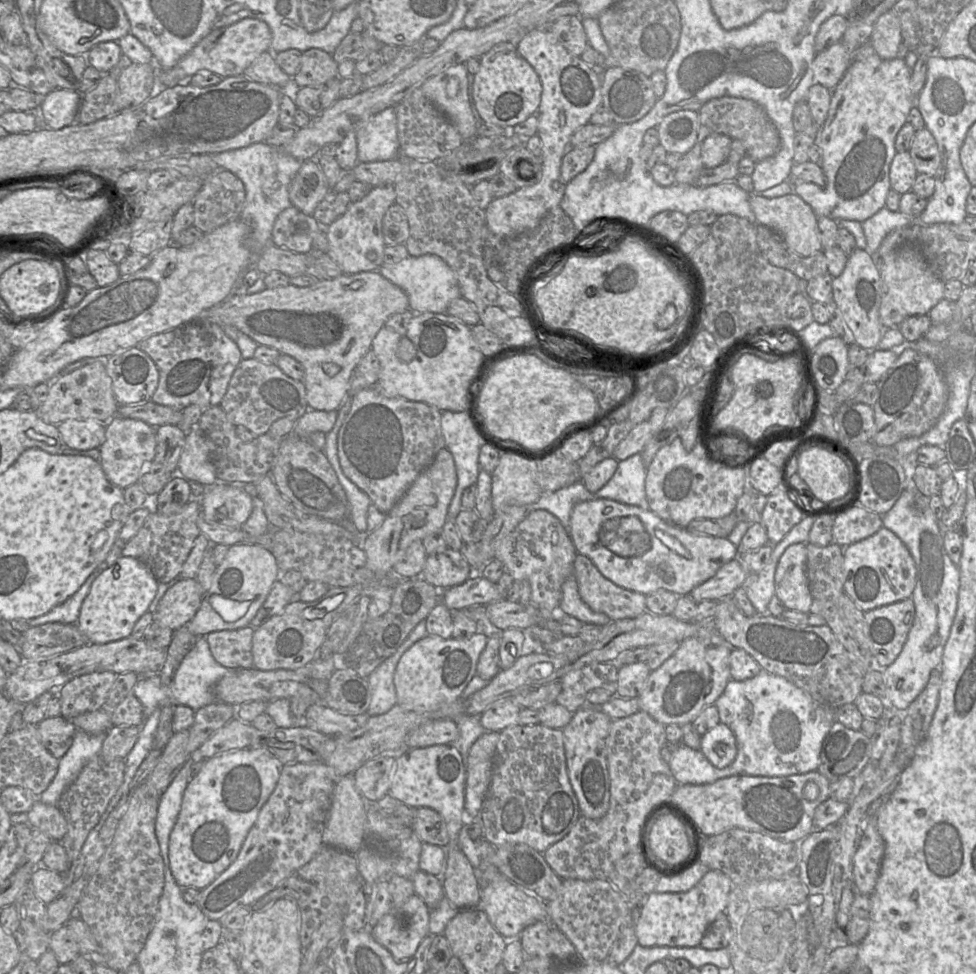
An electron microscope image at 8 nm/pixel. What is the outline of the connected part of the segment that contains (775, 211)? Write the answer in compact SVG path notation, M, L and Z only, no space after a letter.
M751 192L749 203L756 217L756 223L780 234L794 253L807 257L822 250L817 227L818 217L812 208L795 192L776 198L766 198L761 196L760 193Z

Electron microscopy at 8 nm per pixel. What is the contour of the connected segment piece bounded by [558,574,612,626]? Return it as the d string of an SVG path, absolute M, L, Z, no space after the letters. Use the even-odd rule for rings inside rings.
M572 574L562 584L559 613L566 613L583 623L605 626L612 620L603 613L593 611L580 597L576 577Z

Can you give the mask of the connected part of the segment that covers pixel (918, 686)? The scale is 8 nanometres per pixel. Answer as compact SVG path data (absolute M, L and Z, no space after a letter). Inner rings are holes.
M904 490L892 508L882 515L883 526L902 540L916 565L916 584L911 596L916 611L914 622L900 654L882 672L886 696L902 710L907 709L925 688L932 670L941 668L943 651L958 607L960 569L946 553L938 522L939 518L930 507L915 507L914 490Z

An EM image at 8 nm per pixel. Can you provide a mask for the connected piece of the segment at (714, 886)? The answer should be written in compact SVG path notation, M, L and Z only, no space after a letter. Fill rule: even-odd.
M709 870L699 883L684 893L658 893L653 892L645 896L645 905L635 924L635 933L638 944L644 947L696 947L705 935L708 927L715 921L720 913L726 911L729 895L733 889L730 878L720 870Z

